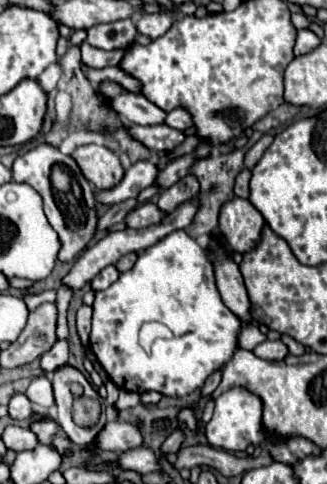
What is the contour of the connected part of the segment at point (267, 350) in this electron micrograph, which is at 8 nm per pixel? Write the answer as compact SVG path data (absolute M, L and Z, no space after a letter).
M265 340L253 352L259 358L263 358L263 360L281 360L281 358L285 358L289 354L287 346L281 340L273 340L273 342L271 340Z

